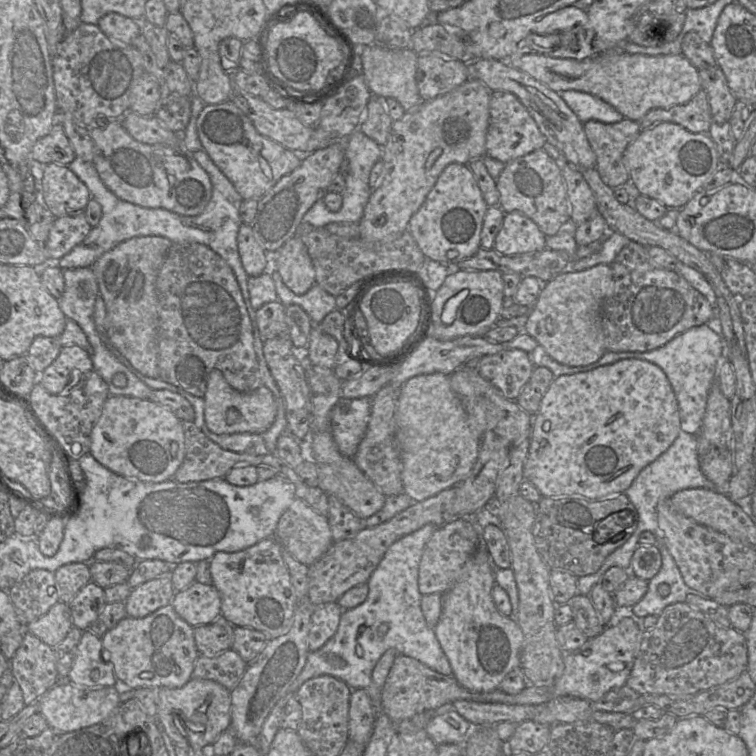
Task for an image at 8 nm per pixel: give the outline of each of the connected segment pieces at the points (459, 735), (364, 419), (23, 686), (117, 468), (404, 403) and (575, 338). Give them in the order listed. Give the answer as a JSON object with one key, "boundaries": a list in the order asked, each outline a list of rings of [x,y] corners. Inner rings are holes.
{"boundaries":[[[[454,708],[437,709],[428,721],[425,730],[437,744],[464,744],[473,725],[461,716]]],[[[340,397],[331,411],[331,431],[333,439],[339,451],[347,457],[353,458],[361,442],[371,413],[371,398],[363,397],[357,399],[349,399]],[[349,405],[350,409],[347,413],[342,412],[342,407]]],[[[28,631],[24,633],[20,647],[9,660],[9,670],[22,691],[25,705],[37,702],[49,689],[62,681],[59,680],[55,665],[54,649]]],[[[110,395],[92,430],[90,454],[120,476],[153,483],[167,481],[185,457],[182,422],[171,410],[149,399]]],[[[420,374],[400,388],[394,414],[404,493],[421,502],[463,481],[479,454],[481,437],[471,428],[461,399],[451,388],[449,375]]],[[[598,264],[582,271],[564,270],[542,284],[540,294],[528,314],[524,332],[533,337],[560,364],[571,367],[592,364],[607,351],[602,327],[602,305],[613,288],[613,271],[609,264]]]]}

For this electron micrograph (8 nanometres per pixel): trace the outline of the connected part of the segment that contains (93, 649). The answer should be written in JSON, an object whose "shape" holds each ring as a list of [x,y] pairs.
{"shape":[[[89,630],[82,633],[67,681],[86,687],[117,687],[113,664],[98,637]]]}

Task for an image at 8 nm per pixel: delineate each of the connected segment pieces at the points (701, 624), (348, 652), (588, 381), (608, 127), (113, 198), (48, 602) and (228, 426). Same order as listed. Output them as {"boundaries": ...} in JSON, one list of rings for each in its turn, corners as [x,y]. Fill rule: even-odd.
{"boundaries":[[[[686,602],[666,606],[656,625],[645,630],[639,652],[626,681],[627,686],[640,694],[683,696],[695,694],[735,679],[748,669],[748,649],[745,635],[733,627],[724,628]]],[[[429,523],[410,534],[402,536],[400,539],[391,544],[368,579],[367,585],[369,590],[366,600],[352,609],[343,610],[335,634],[318,650],[309,651],[302,671],[289,687],[289,693],[287,693],[287,695],[283,695],[278,700],[262,726],[261,733],[258,736],[257,747],[264,755],[268,753],[270,745],[277,731],[280,729],[279,722],[281,712],[288,702],[289,696],[291,694],[295,694],[297,689],[310,678],[327,674],[339,678],[348,684],[352,689],[360,688],[369,691],[372,684],[372,671],[384,652],[390,648],[395,649],[399,655],[415,658],[424,665],[441,674],[447,676],[453,675],[449,660],[436,637],[434,628],[427,623],[423,615],[421,609],[422,594],[420,593],[418,586],[419,565],[424,548],[432,533],[436,529],[436,525]],[[382,623],[386,623],[388,625],[388,631],[385,636],[380,637],[377,634],[377,628]],[[357,645],[361,646],[364,651],[363,656],[361,657],[356,654]]],[[[621,359],[611,364],[605,364],[585,372],[563,374],[554,377],[544,394],[536,414],[532,414],[532,431],[527,457],[523,466],[523,477],[532,483],[542,497],[560,497],[563,495],[580,495],[588,499],[602,499],[624,492],[637,477],[640,471],[665,452],[681,430],[679,406],[665,372],[656,364],[641,359]],[[549,421],[549,431],[544,431],[542,426]]],[[[626,118],[611,124],[589,120],[583,127],[596,155],[596,169],[602,181],[613,189],[624,184],[629,174],[623,155],[642,130],[640,123]]],[[[192,94],[190,97],[191,116],[186,129],[181,134],[181,145],[187,152],[192,153],[194,160],[206,171],[211,180],[212,195],[204,211],[196,216],[184,216],[163,208],[146,208],[124,201],[104,185],[92,162],[86,162],[76,157],[67,167],[86,185],[92,198],[101,205],[102,216],[85,239],[56,262],[61,269],[90,267],[102,254],[133,237],[162,236],[173,243],[194,242],[208,246],[231,267],[241,293],[249,294],[248,275],[242,266],[237,245],[238,231],[242,224],[239,208],[243,199],[232,182],[202,150],[203,147],[197,133],[197,119],[206,103],[196,94]]],[[[44,569],[30,571],[7,592],[23,622],[39,619],[59,601],[55,575]]],[[[213,369],[208,375],[205,402],[205,422],[208,429],[217,435],[235,433],[264,433],[276,417],[276,402],[272,392],[261,386],[250,392],[239,392],[225,380],[223,373]]]]}

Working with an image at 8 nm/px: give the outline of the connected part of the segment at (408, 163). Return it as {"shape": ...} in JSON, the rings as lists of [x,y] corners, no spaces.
{"shape":[[[469,78],[465,83],[429,101],[393,121],[388,140],[382,149],[383,177],[372,190],[360,219],[359,237],[370,242],[391,241],[408,230],[412,215],[420,208],[443,170],[451,163],[468,165],[486,155],[486,135],[489,125],[491,91],[479,80]]]}

